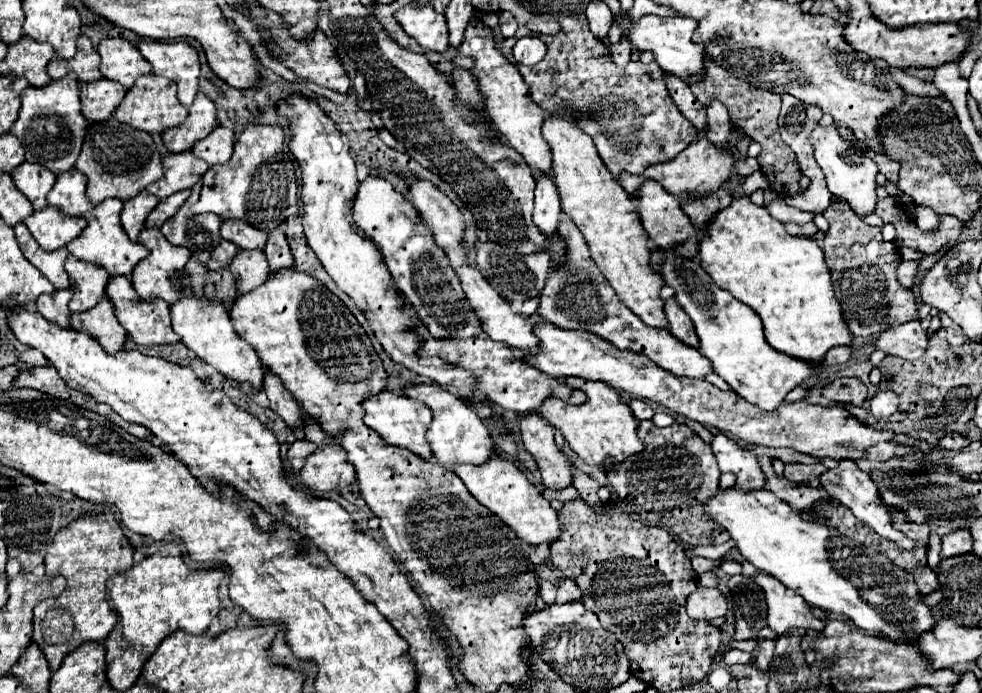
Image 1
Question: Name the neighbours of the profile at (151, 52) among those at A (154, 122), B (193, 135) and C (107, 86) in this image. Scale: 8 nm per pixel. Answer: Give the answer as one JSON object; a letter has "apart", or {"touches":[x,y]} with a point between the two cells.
{"A":{"touches":[176,88]},"B":{"touches":[193,101]},"C":"apart"}

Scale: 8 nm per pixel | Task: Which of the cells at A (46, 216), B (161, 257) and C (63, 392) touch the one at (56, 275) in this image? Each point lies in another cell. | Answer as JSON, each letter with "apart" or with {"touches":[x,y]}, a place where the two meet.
{"A":{"touches":[37,241]},"B":"apart","C":"apart"}

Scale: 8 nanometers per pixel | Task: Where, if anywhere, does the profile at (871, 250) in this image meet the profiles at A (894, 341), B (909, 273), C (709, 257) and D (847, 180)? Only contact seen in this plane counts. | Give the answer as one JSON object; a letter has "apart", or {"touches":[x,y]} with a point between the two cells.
{"A":{"touches":[895,325]},"B":{"touches":[899,281]},"C":{"touches":[835,293]},"D":{"touches":[849,206]}}

